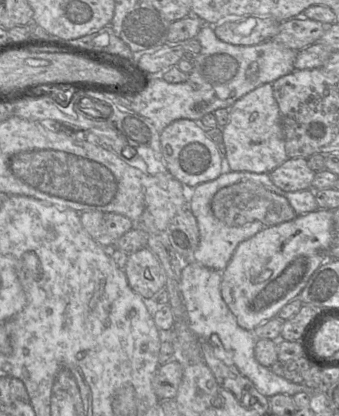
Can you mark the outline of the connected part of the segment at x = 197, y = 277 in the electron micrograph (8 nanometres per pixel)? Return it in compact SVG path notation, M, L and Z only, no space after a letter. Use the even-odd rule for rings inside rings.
M185 263L181 270L180 290L187 310L187 320L190 329L199 341L208 342L208 339L211 339L211 335L217 335L224 350L233 359L238 370L253 382L260 393L268 398L276 394L293 396L299 392L307 392L312 396L313 389L308 388L303 383L299 384L288 381L257 362L254 355L257 338L253 332L243 329L237 323L236 317L222 297L221 283L221 272L209 269L199 263Z

